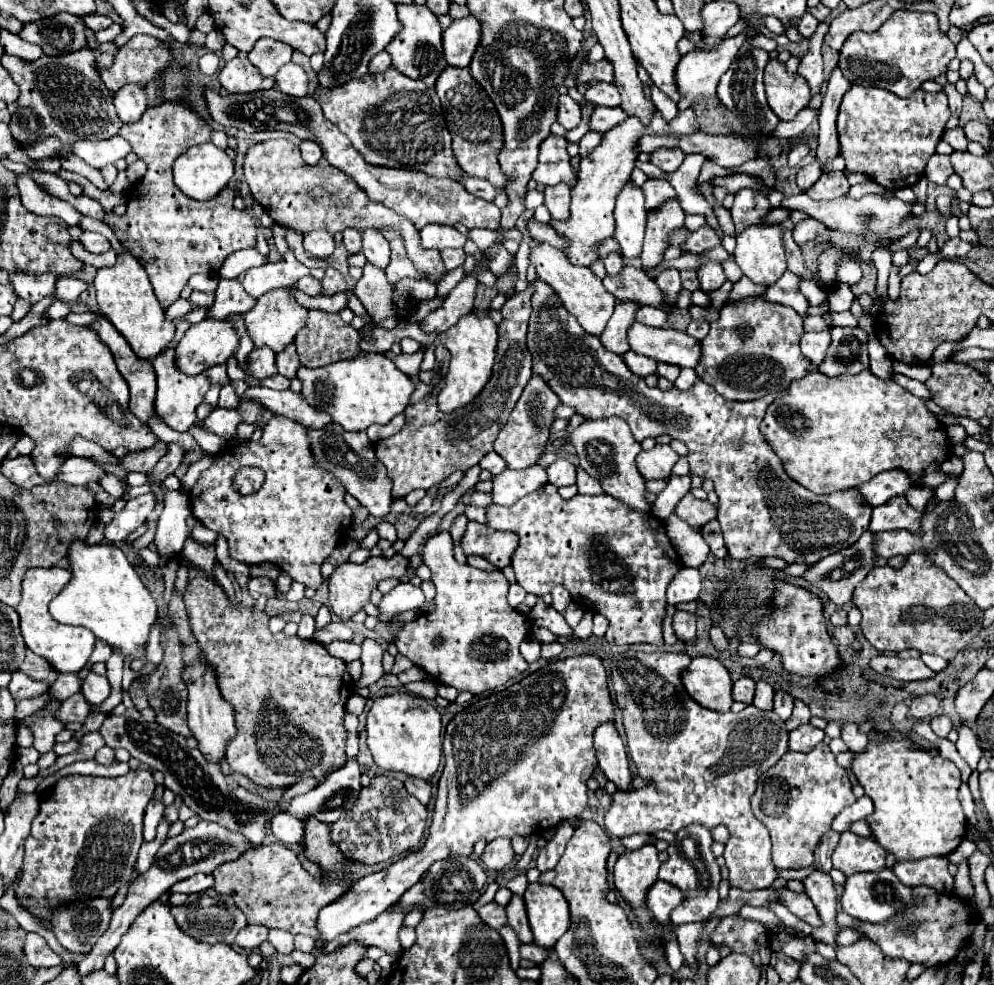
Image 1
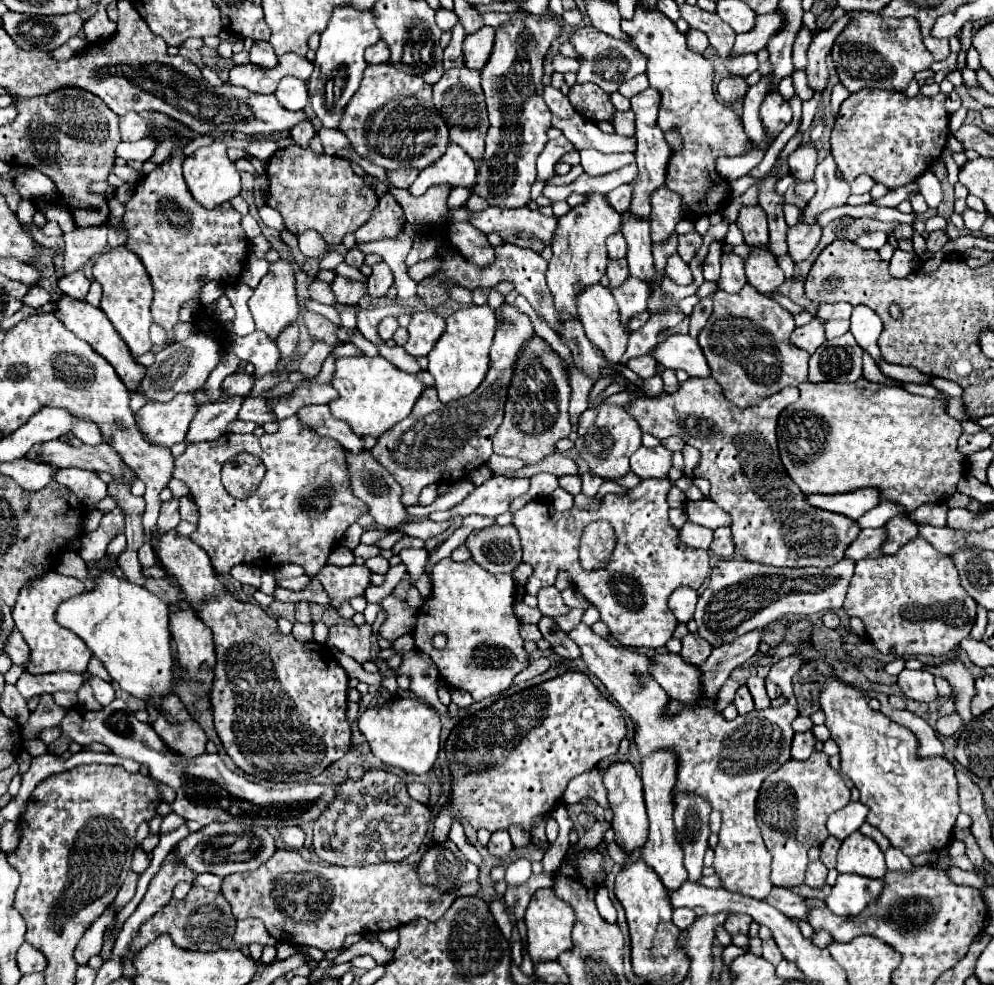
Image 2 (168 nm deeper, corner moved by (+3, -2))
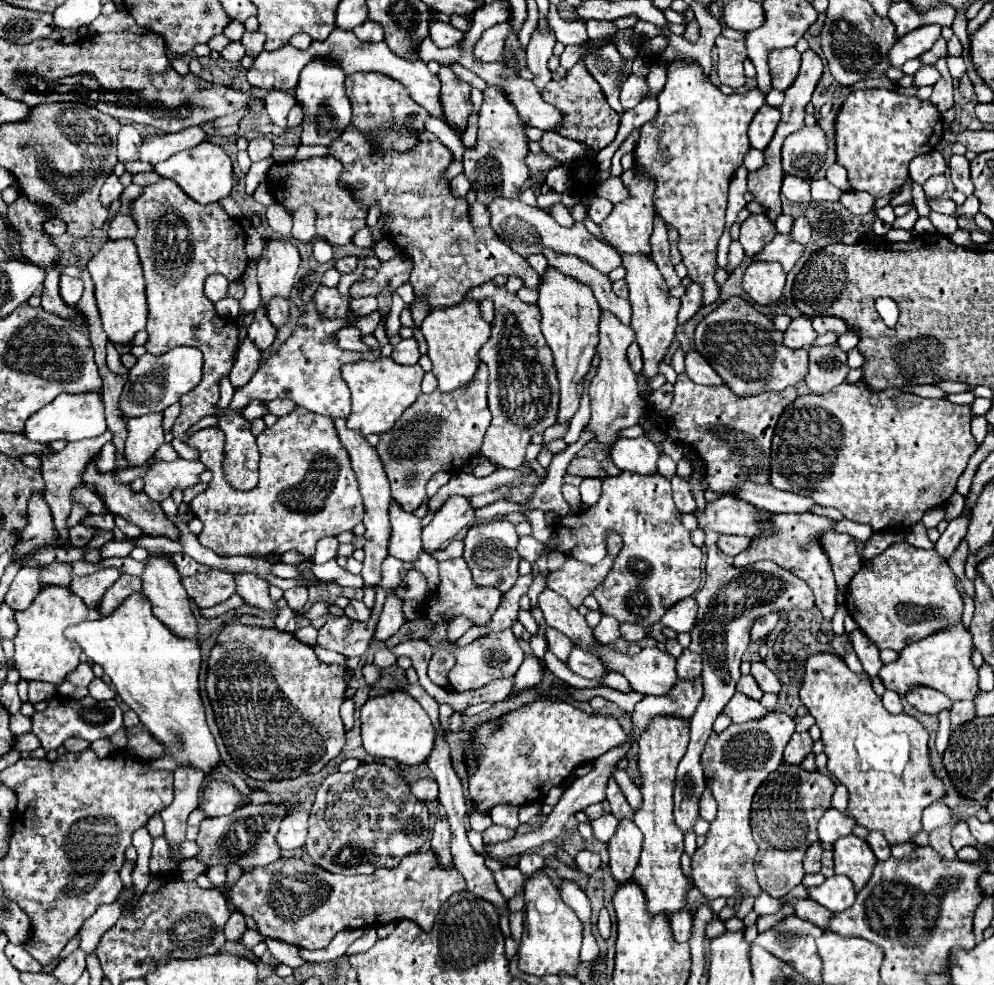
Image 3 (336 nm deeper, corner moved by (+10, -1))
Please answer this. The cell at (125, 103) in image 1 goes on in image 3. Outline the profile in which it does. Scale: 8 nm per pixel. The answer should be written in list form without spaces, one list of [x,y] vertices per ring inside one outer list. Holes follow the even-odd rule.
[[[124,125],[118,137],[118,161],[128,163],[128,161],[138,161],[140,159],[140,147],[142,147],[142,137],[132,125]]]

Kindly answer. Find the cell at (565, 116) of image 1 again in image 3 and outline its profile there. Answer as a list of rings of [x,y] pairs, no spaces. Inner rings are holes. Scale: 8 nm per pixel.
[[[534,29],[532,31],[532,39],[530,45],[526,49],[526,61],[528,61],[528,69],[534,73],[534,85],[542,91],[544,85],[552,79],[552,73],[548,69],[548,59],[552,57],[552,49],[556,45],[556,35],[554,31],[540,31]]]

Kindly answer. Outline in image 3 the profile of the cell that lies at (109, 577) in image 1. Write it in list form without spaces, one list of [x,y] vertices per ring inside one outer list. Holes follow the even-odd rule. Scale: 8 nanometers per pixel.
[[[132,593],[112,615],[102,617],[100,621],[84,621],[66,629],[66,637],[80,643],[82,651],[98,663],[110,681],[116,687],[118,697],[140,717],[140,723],[152,733],[152,737],[164,747],[164,753],[154,761],[152,767],[174,771],[178,767],[194,767],[204,771],[206,777],[222,763],[216,741],[206,725],[204,705],[200,697],[200,643],[196,639],[182,639],[174,635],[162,621],[152,615],[152,605],[142,593]]]

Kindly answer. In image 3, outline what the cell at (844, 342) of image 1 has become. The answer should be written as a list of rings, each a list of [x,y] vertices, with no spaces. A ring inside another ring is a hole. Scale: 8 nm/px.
[[[838,343],[826,347],[812,347],[806,385],[810,393],[824,395],[832,387],[840,385],[846,379],[848,371],[850,369],[846,365],[846,353],[838,347]]]

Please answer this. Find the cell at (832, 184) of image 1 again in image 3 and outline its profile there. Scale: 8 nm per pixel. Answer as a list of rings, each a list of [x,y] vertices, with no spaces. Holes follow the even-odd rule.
[[[786,175],[782,183],[782,195],[792,203],[808,203],[810,201],[810,181]]]

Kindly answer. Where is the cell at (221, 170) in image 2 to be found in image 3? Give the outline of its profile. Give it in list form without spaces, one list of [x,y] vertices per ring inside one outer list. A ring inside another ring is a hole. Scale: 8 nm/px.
[[[204,141],[196,149],[180,151],[176,155],[172,155],[170,159],[156,163],[156,173],[166,179],[172,179],[188,197],[192,197],[196,203],[202,203],[202,205],[220,201],[222,197],[228,197],[232,183],[234,183],[230,157],[224,153],[224,149],[220,145],[214,145],[210,141]]]

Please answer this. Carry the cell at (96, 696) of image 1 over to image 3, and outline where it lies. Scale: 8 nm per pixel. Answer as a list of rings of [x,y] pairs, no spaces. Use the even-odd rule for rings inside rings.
[[[94,679],[88,689],[90,689],[90,695],[98,701],[108,701],[108,699],[116,697],[116,691],[110,685],[106,685],[102,679]]]

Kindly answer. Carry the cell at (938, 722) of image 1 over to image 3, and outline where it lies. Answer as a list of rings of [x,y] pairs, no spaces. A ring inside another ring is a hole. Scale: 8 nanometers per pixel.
[[[956,701],[950,709],[950,721],[952,721],[952,729],[974,719],[976,717],[976,705],[974,701]]]

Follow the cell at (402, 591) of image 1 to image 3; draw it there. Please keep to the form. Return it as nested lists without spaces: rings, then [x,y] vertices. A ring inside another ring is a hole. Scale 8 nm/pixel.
[[[352,599],[348,603],[348,607],[344,607],[344,615],[350,617],[350,619],[354,619],[354,621],[366,621],[370,617],[370,611],[368,611],[368,607],[362,601]]]

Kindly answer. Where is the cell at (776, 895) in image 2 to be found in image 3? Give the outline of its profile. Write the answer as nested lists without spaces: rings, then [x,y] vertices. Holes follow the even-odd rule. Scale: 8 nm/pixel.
[[[790,899],[788,903],[794,905],[796,915],[802,917],[804,921],[818,925],[820,929],[828,929],[828,919],[832,917],[832,911],[824,909],[822,905],[816,905],[816,901],[808,901],[808,899]]]

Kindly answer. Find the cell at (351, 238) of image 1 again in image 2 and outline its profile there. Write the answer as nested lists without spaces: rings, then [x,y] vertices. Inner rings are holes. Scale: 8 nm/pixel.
[[[349,248],[347,250],[347,254],[345,254],[345,262],[349,264],[349,266],[355,266],[355,268],[361,268],[361,264],[363,264],[363,260],[365,260],[365,254],[359,250],[359,248]]]

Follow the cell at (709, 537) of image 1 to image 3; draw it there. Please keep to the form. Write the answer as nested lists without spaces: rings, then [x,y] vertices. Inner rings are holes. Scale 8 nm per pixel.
[[[722,535],[718,541],[718,549],[726,557],[736,557],[738,553],[746,551],[750,547],[750,537],[738,537],[738,535]]]

